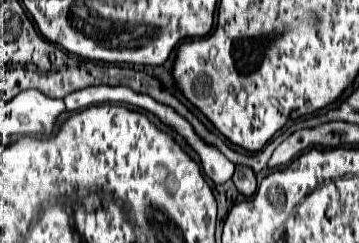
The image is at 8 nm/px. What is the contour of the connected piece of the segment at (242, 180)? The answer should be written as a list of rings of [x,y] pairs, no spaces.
[[[237,165],[235,167],[235,175],[233,175],[233,183],[237,187],[239,193],[243,193],[245,197],[251,197],[257,189],[257,181],[255,181],[255,173],[249,167]]]

